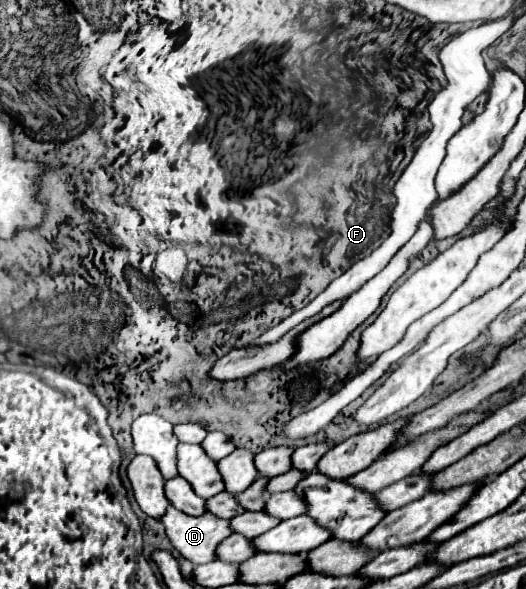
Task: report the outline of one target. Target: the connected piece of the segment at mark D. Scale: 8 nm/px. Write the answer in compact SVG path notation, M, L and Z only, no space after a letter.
M168 506L168 512L158 520L164 524L170 544L192 564L216 560L216 546L232 534L228 520L210 516L210 512L204 512L204 516L188 516Z

